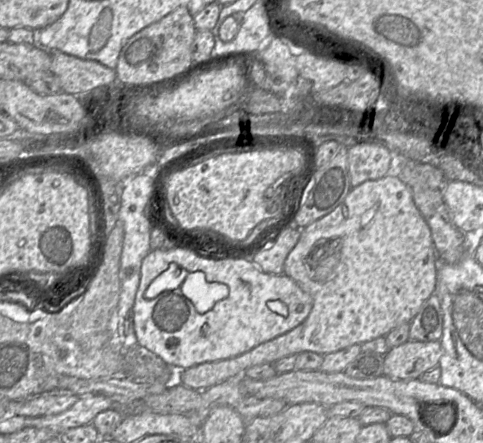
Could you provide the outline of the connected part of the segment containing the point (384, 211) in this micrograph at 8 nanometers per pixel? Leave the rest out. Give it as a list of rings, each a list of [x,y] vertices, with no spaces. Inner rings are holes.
[[[386,175],[352,188],[333,211],[301,230],[297,244],[284,262],[283,274],[292,278],[313,298],[313,307],[308,317],[292,330],[238,356],[201,363],[181,371],[181,384],[198,391],[206,390],[216,384],[242,377],[247,368],[255,365],[271,364],[302,352],[325,355],[386,336],[400,325],[410,324],[423,303],[434,294],[436,287],[439,258],[429,227],[413,201],[411,190],[396,175]],[[321,244],[325,244],[327,250],[337,246],[340,250],[339,262],[332,272],[332,279],[327,282],[315,282],[313,271],[310,271],[311,266],[317,265],[317,249]]]

